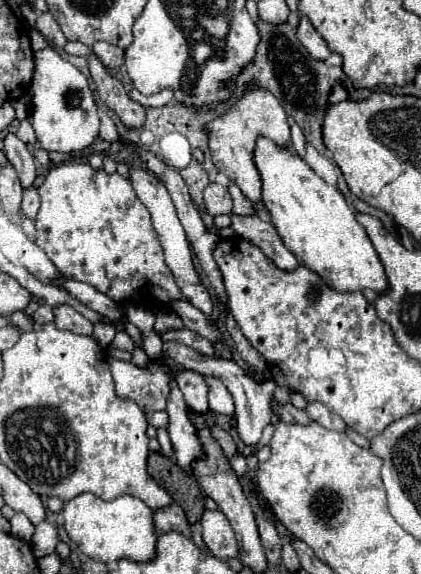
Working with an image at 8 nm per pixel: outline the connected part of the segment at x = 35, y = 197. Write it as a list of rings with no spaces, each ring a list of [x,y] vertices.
[[[30,186],[30,188],[24,190],[22,212],[24,212],[24,216],[28,216],[28,218],[36,218],[38,208],[40,208],[40,194],[38,194],[38,190],[36,190],[34,186]]]

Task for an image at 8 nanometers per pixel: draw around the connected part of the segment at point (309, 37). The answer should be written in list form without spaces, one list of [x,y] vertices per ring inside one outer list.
[[[300,16],[300,26],[298,26],[298,40],[302,42],[302,46],[308,50],[308,54],[312,58],[318,58],[318,60],[326,60],[332,52],[330,48],[326,46],[324,38],[316,32],[316,28],[310,24],[310,20],[306,16]]]

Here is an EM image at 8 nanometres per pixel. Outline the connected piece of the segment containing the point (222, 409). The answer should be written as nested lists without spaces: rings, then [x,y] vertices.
[[[204,376],[204,380],[210,388],[210,410],[232,416],[234,414],[234,400],[232,400],[232,394],[226,390],[226,386],[214,376]]]

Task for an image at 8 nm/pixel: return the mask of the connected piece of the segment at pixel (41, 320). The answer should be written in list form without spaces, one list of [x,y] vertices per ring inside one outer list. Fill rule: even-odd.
[[[42,304],[42,306],[32,314],[32,318],[34,318],[34,322],[38,322],[38,324],[46,324],[46,322],[52,322],[52,320],[54,320],[54,312],[52,312],[52,308],[50,308],[48,304]]]

